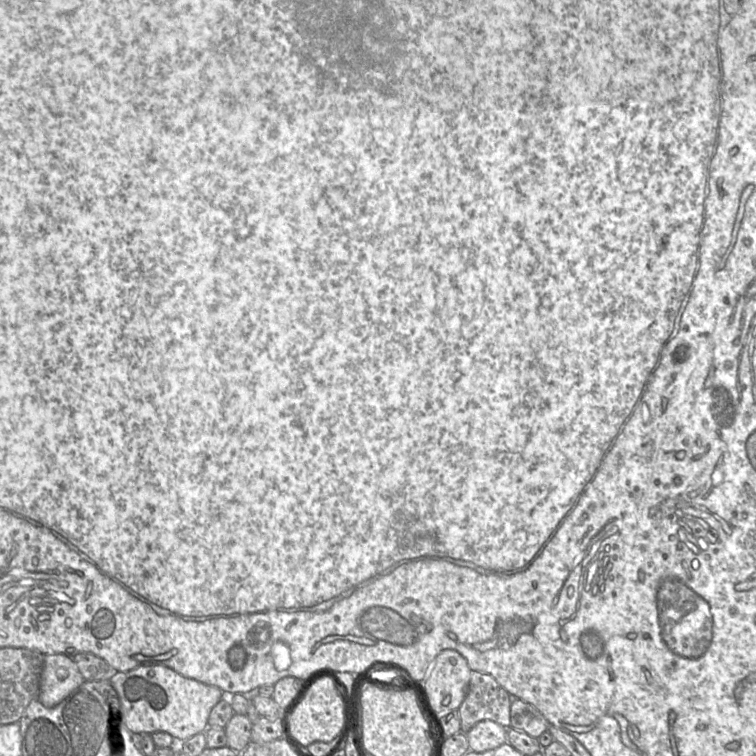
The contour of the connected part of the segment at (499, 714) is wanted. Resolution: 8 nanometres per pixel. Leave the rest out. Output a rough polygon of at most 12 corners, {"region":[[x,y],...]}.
{"region":[[471,671],[458,708],[461,731],[492,720],[510,728],[512,696]]}

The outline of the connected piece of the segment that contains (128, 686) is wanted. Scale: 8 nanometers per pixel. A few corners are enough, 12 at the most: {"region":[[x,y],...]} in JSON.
{"region":[[164,665],[114,671],[126,726],[176,742],[226,695]]}

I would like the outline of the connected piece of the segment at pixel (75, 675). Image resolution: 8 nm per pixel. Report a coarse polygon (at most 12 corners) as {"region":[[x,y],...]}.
{"region":[[45,655],[38,700],[55,707],[84,682],[69,655]]}

